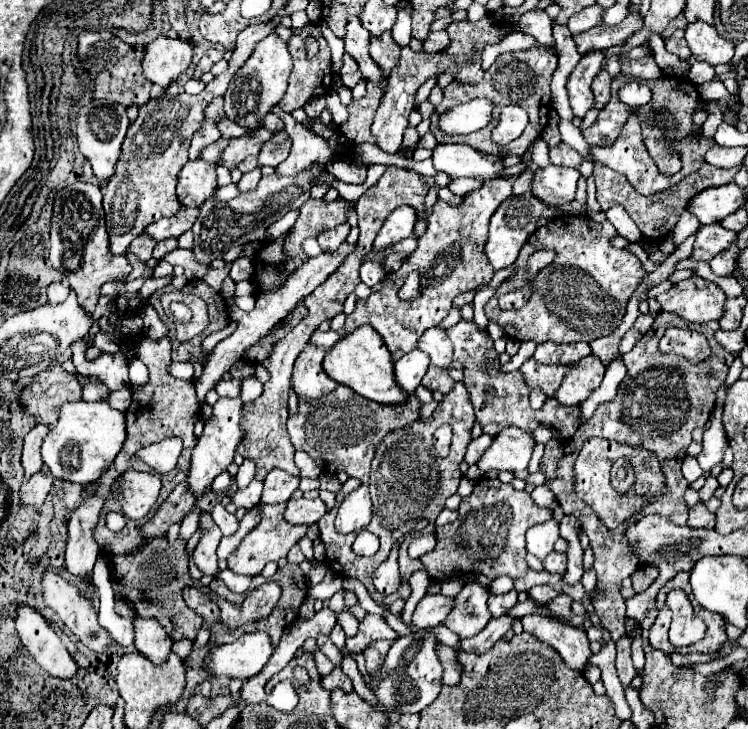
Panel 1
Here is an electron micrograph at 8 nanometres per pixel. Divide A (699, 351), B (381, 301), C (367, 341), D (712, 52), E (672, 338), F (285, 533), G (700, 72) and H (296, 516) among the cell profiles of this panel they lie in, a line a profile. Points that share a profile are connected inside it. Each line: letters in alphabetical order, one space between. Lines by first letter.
A E
B
C
D
F
G
H

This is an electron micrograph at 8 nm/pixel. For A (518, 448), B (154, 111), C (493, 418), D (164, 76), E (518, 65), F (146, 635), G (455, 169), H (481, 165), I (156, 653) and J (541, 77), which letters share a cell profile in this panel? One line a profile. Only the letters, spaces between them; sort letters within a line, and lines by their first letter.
A
B
C
D
E J
F I
G H

